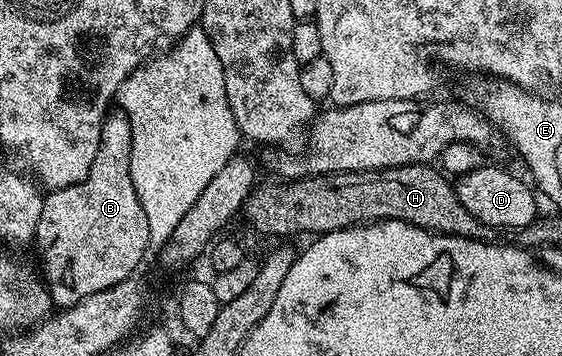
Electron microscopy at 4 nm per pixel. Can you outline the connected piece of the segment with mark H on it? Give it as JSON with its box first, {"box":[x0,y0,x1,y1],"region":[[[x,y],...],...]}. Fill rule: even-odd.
{"box":[244,163,492,240],"region":[[[429,163],[400,165],[383,171],[335,171],[328,175],[307,175],[305,179],[274,182],[278,183],[263,182],[255,186],[244,206],[247,221],[264,235],[298,235],[301,231],[326,235],[329,231],[359,227],[361,223],[379,223],[382,219],[399,219],[425,231],[459,235],[465,239],[489,240],[492,235],[491,228],[478,223],[476,217],[460,205],[455,184],[437,166]]]}

